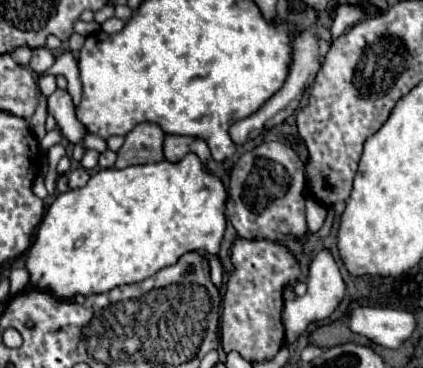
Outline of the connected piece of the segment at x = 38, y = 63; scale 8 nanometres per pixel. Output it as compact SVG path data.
M38 47L38 49L32 49L32 59L28 63L28 67L36 73L44 73L48 71L50 67L54 65L54 55L50 49L46 47Z

